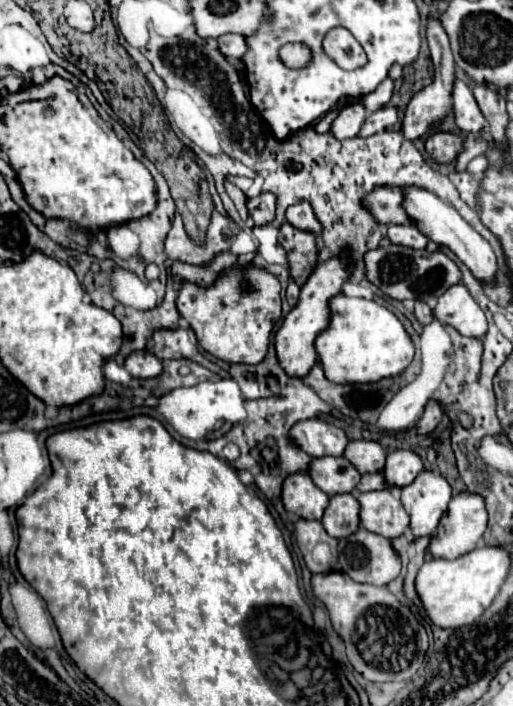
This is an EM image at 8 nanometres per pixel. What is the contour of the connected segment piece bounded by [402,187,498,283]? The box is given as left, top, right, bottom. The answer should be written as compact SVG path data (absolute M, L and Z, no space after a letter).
M402 187L402 207L406 211L406 215L410 219L414 219L414 225L418 227L418 231L422 231L422 235L426 235L430 241L438 243L440 247L448 247L470 271L478 281L486 281L486 283L494 283L494 275L496 275L496 255L490 247L490 243L478 235L460 215L456 209L452 209L450 205L446 205L438 195L422 189L422 187Z

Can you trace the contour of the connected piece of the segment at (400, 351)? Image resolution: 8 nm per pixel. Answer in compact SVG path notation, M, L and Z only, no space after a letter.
M334 295L330 299L330 323L314 341L316 353L332 383L376 383L400 375L414 357L414 345L402 323L376 301Z

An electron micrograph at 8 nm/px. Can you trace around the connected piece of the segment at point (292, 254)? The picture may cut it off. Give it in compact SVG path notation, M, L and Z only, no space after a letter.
M282 223L278 229L278 243L286 249L290 277L298 285L304 285L308 275L316 267L318 247L314 235L306 231L298 231L290 223Z

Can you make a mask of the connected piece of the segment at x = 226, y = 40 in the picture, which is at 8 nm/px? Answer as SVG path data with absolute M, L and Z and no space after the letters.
M226 33L226 35L220 35L216 41L218 41L220 53L226 55L226 57L236 57L236 59L240 59L240 57L246 53L246 41L244 41L242 35Z

